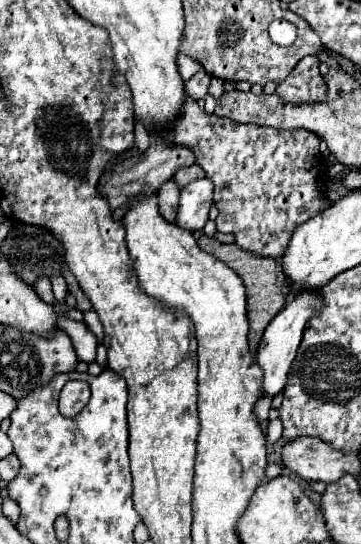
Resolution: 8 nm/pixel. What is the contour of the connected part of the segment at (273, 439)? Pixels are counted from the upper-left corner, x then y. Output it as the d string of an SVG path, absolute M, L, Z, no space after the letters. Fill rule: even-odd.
M279 418L269 420L267 440L269 444L276 443L282 437L283 426Z

